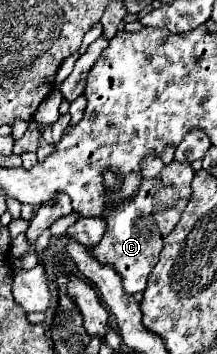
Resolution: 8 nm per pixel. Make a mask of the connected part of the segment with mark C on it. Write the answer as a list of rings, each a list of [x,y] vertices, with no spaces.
[[[172,160],[168,166],[162,168],[162,172],[156,178],[150,180],[142,178],[134,196],[122,198],[120,202],[110,202],[110,206],[104,208],[102,212],[102,218],[106,222],[104,236],[96,246],[88,248],[88,252],[100,264],[108,264],[120,274],[126,294],[136,294],[146,290],[148,274],[158,262],[158,254],[164,246],[164,238],[178,224],[190,200],[192,176],[194,170],[190,168],[190,162]]]

